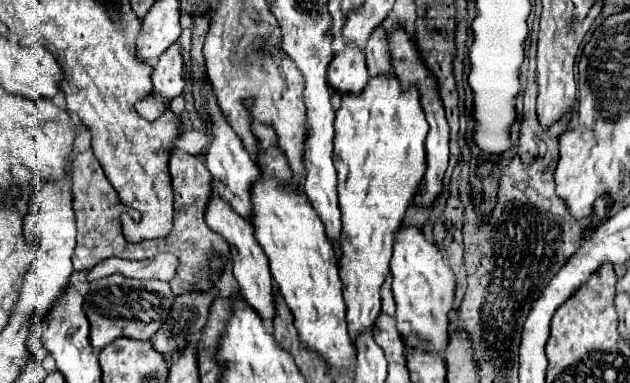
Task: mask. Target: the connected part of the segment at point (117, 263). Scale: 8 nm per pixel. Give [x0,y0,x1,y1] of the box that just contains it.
[89,253,177,281]

